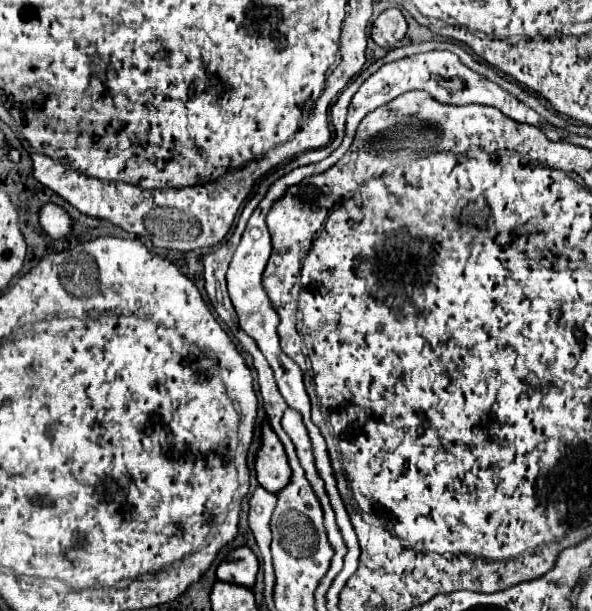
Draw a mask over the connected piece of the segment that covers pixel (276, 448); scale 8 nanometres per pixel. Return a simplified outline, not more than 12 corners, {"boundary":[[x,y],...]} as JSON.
{"boundary":[[267,422],[255,460],[259,484],[271,494],[291,478],[283,444]]}

